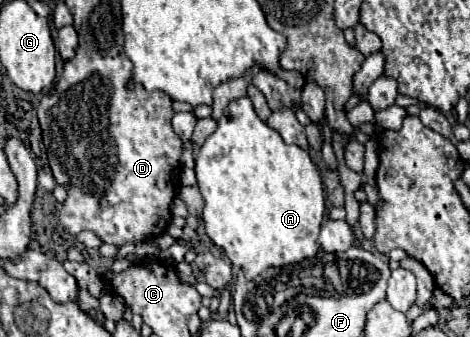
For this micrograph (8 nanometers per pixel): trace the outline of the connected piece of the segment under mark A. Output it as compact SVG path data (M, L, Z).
M249 97L233 99L219 127L205 139L195 157L197 185L205 201L203 221L211 241L223 249L235 267L245 269L247 279L255 279L267 267L283 267L313 257L319 251L317 235L325 217L325 195L319 169L313 165L309 153L299 145L287 145L281 135L261 121Z

